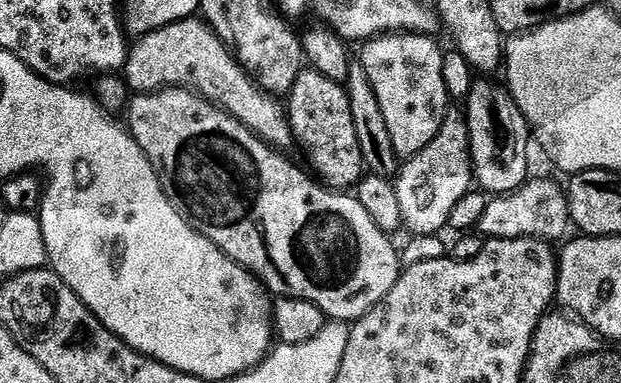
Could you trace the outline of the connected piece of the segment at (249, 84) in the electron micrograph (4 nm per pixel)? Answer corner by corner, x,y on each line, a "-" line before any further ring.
198,16
185,18
151,34
141,35
135,42
138,43
129,47
124,67
124,81
134,94
152,94
171,88
192,90
207,102
214,103
218,109
231,114
237,122
244,124
257,138
273,146
275,150
286,152
290,145
295,145
293,130
287,118
287,107
283,103
281,106
278,103
281,101
275,95
266,94
255,86
253,78
243,70
230,49
218,39
218,33
210,27
209,22

